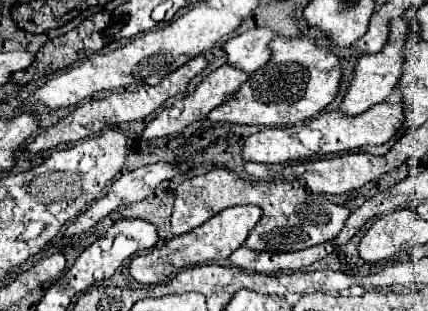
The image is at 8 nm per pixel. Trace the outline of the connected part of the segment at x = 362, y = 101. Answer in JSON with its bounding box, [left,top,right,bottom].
[340,17,410,115]

